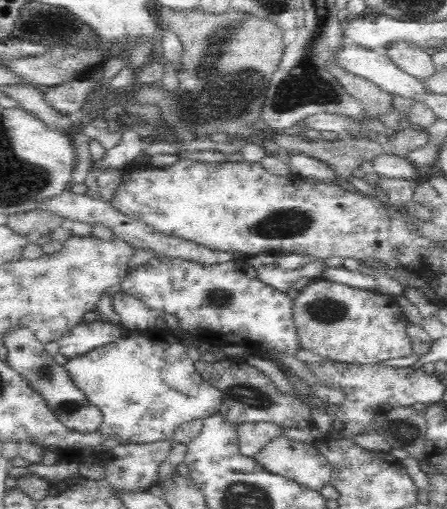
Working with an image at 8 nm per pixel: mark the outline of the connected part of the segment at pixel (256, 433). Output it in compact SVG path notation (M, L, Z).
M272 422L240 423L235 426L240 452L247 457L256 456L271 440L280 436L280 427Z

